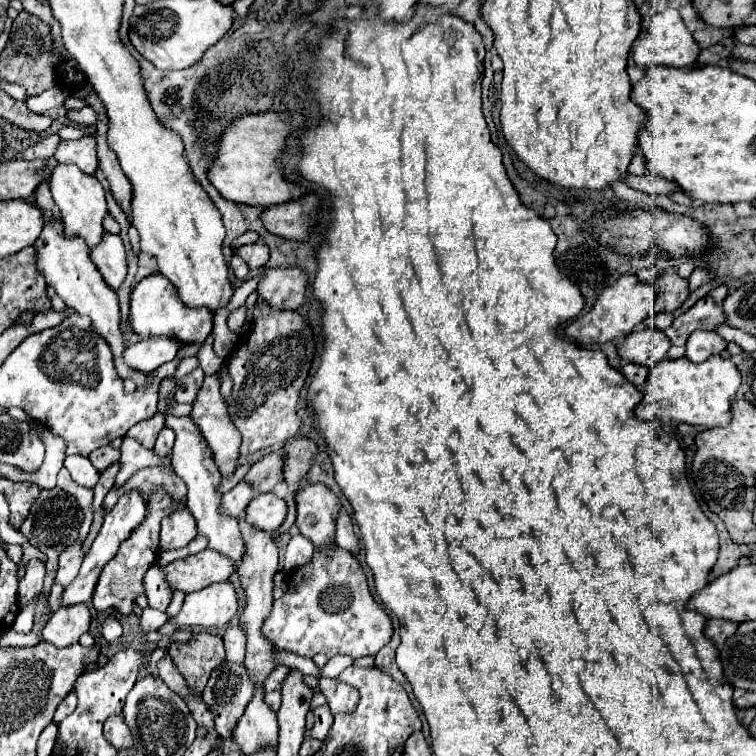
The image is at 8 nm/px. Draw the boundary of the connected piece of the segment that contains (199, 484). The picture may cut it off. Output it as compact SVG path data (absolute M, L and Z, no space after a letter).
M166 417L166 425L170 429L174 429L176 433L176 443L172 449L172 467L176 471L178 477L182 477L182 481L188 485L188 495L186 495L186 507L192 511L194 519L196 519L196 527L198 527L198 535L204 535L208 539L208 547L230 557L234 567L238 569L240 565L240 557L244 555L244 541L240 537L240 529L238 529L238 521L232 517L224 517L220 515L218 507L220 507L220 495L216 493L216 487L222 479L214 459L212 459L212 451L208 449L208 443L204 441L202 433L198 431L198 427L194 425L192 419L186 417Z

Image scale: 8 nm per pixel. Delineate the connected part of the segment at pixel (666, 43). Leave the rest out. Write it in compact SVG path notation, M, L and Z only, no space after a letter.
M666 9L664 13L654 15L652 27L650 27L648 35L642 37L642 39L638 39L638 41L634 43L632 57L634 57L634 63L636 63L640 69L648 69L648 67L654 67L654 65L690 67L690 65L696 63L698 53L700 53L700 47L696 45L692 33L686 29L680 13L678 13L676 9Z

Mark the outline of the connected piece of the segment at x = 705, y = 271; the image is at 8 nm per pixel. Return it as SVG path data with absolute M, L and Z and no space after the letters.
M696 267L690 275L690 291L696 291L708 279L710 279L710 269L708 267Z

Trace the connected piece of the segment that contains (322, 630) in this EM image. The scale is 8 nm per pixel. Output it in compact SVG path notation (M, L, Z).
M334 547L330 557L326 557L324 553L314 553L312 563L298 567L290 573L290 577L292 579L288 579L288 589L284 597L274 601L272 615L264 621L262 627L262 633L276 645L276 649L304 657L314 657L316 653L334 657L344 653L356 659L364 655L376 655L384 645L388 645L392 637L392 621L382 609L382 605L376 603L374 597L370 595L364 571L352 553L346 553L340 547Z

